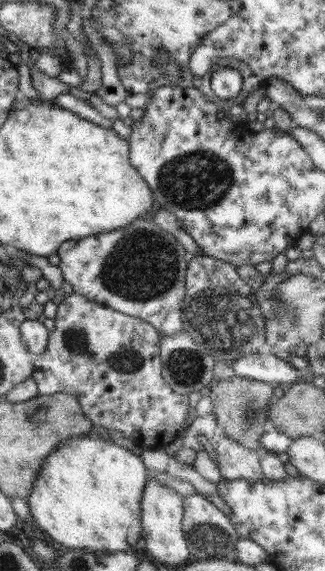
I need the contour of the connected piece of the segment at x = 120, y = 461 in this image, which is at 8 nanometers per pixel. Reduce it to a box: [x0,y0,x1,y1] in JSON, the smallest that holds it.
[29,436,218,554]

